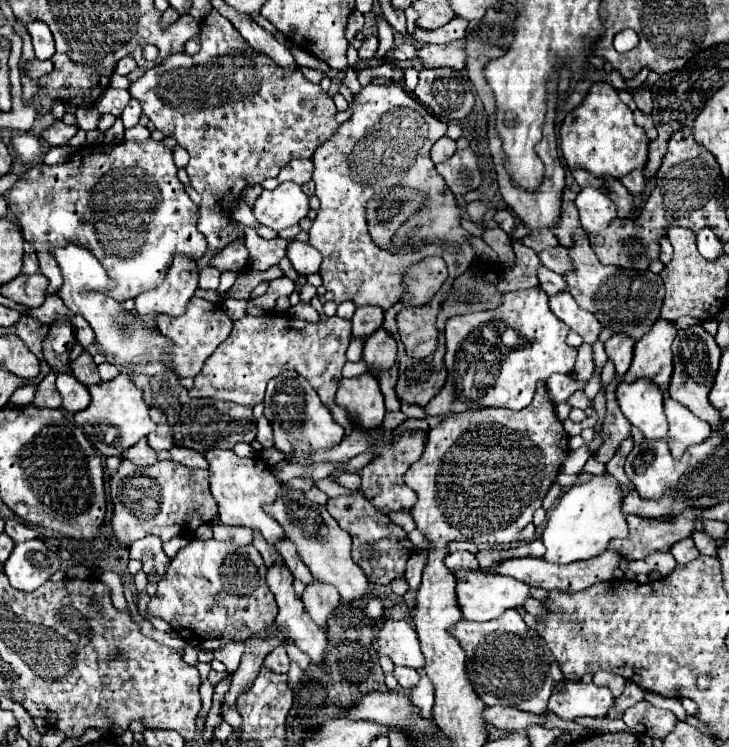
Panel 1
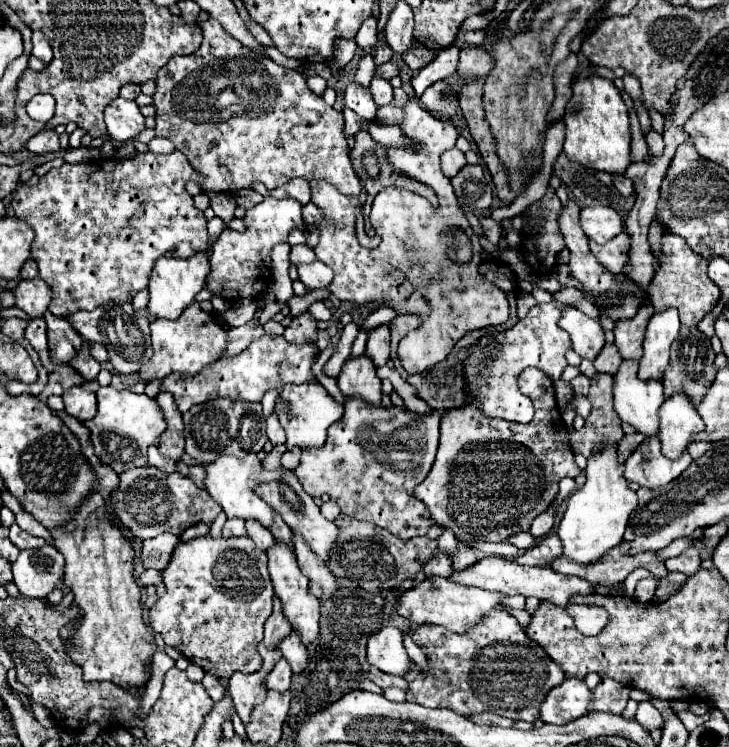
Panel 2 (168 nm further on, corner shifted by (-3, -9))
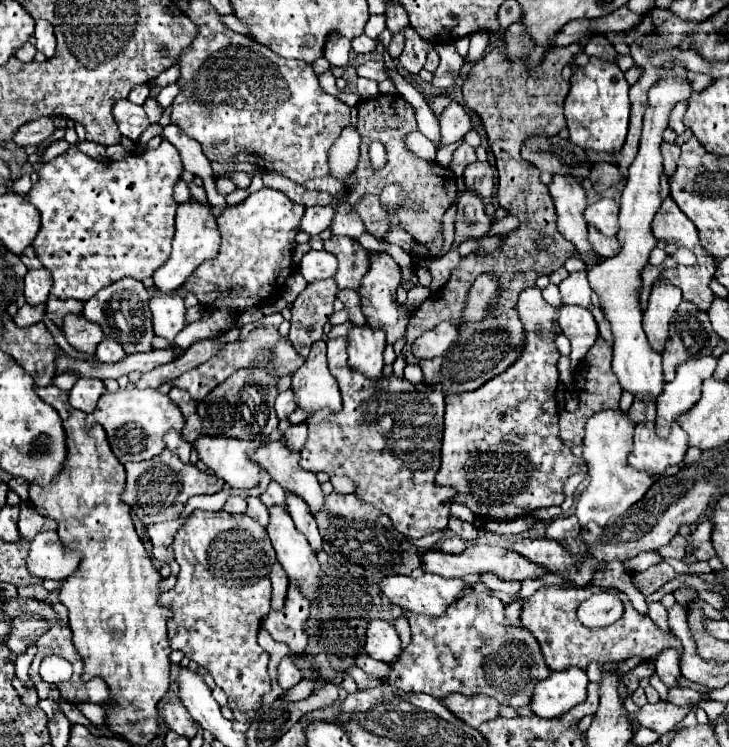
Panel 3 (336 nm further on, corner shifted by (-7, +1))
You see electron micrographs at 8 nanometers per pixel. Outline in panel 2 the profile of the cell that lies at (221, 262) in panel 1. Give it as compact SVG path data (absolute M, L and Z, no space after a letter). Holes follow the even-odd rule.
M264 198L260 204L246 210L244 224L246 224L246 232L232 232L224 228L222 234L214 240L214 246L210 248L212 272L206 278L206 288L212 292L212 296L230 302L262 296L266 292L272 275L270 251L276 244L288 240L288 234L294 226L304 224L302 206L292 198L284 198L284 200Z

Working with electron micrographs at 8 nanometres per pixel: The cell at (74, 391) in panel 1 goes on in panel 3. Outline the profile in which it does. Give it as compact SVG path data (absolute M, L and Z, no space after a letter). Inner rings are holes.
M78 378L70 390L70 406L90 414L96 410L96 402L104 390L106 388L98 378Z

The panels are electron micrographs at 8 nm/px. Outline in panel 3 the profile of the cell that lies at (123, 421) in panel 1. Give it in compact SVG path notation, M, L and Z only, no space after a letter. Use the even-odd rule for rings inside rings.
M138 388L106 392L98 400L98 412L92 412L88 418L92 418L106 430L110 448L122 464L150 460L152 456L160 454L164 450L162 436L170 430L180 430L184 426L184 418L178 412L178 406L168 396L160 394L158 390Z

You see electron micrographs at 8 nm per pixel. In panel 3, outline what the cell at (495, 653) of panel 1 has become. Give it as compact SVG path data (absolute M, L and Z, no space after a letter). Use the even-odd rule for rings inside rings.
M470 592L456 600L456 604L452 604L452 608L448 608L448 612L436 620L432 620L430 616L410 614L412 640L402 650L398 662L392 666L392 674L386 682L404 692L426 692L436 698L444 698L450 692L460 692L468 696L482 692L496 698L502 706L530 706L534 686L540 680L546 680L552 674L552 670L544 662L538 640L530 632L526 632L524 626L512 626L504 610L506 606L496 596Z

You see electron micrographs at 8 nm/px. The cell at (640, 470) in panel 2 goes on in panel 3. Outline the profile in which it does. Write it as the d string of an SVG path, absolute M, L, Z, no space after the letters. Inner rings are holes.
M640 424L634 430L634 450L628 464L636 470L664 474L666 468L682 464L688 450L686 432L674 424L668 438L658 438L654 424Z

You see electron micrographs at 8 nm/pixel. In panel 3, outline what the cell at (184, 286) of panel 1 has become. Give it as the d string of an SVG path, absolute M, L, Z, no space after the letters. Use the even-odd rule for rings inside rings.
M194 198L180 204L178 212L176 212L176 234L174 234L174 240L172 240L172 254L164 262L164 266L160 266L152 276L154 284L156 284L156 290L160 294L172 294L178 288L182 288L184 282L190 278L190 274L204 260L210 260L210 258L218 256L218 248L220 248L220 234L218 234L216 218L212 216L210 208L202 206Z

